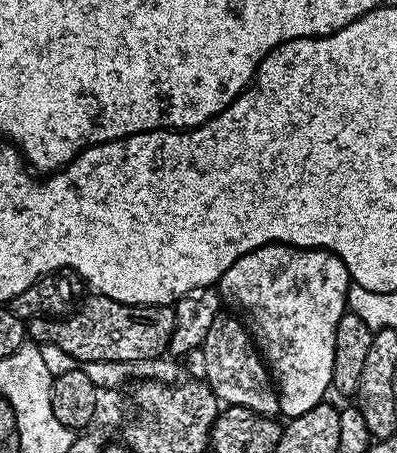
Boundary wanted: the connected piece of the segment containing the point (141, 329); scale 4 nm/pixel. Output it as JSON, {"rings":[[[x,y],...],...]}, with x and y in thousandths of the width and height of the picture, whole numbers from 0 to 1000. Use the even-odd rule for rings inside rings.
{"rings":[[[234,647],[169,698],[68,704],[65,737],[103,766],[134,764],[194,801],[217,797],[338,797],[406,788],[431,766],[443,689],[431,673],[330,675],[262,649]]]}

